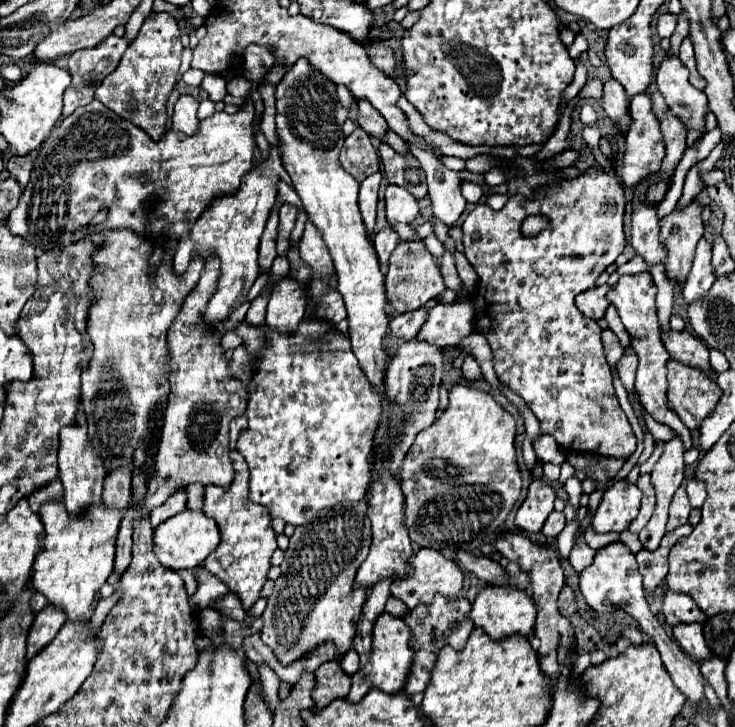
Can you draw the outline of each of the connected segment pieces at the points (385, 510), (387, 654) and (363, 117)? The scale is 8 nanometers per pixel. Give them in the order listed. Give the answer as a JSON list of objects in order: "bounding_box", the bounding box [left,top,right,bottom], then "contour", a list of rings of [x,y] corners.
[{"bounding_box":[356,475,412,587],"contour":[[[382,475],[382,479],[376,479],[368,493],[368,505],[370,505],[370,521],[372,521],[372,547],[366,557],[366,561],[360,565],[356,573],[356,587],[372,587],[374,581],[384,577],[400,579],[402,575],[410,573],[408,559],[412,557],[412,545],[408,531],[404,527],[404,495],[400,489],[398,479],[390,479],[390,475]]]},{"bounding_box":[348,613,414,701],"contour":[[[382,613],[376,623],[374,623],[374,633],[372,633],[372,653],[370,653],[370,663],[364,665],[356,675],[352,675],[352,689],[348,693],[348,701],[358,701],[362,699],[372,687],[384,691],[384,693],[400,693],[404,689],[410,663],[414,657],[414,651],[410,651],[410,629],[400,617],[394,617],[390,613]]]},{"bounding_box":[358,99,388,139],"contour":[[[360,99],[358,101],[358,125],[368,135],[372,135],[376,139],[382,139],[384,137],[384,131],[388,129],[386,119],[374,107],[370,107],[370,103],[366,99]]]}]

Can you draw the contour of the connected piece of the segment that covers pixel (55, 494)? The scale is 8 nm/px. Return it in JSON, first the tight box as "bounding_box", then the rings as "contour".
{"bounding_box":[28,479,62,513],"contour":[[[54,479],[54,483],[50,481],[50,485],[40,487],[38,491],[34,491],[34,493],[28,497],[30,507],[32,507],[36,513],[40,511],[42,503],[46,503],[46,501],[60,501],[60,499],[62,499],[62,481],[60,481],[60,479]]]}

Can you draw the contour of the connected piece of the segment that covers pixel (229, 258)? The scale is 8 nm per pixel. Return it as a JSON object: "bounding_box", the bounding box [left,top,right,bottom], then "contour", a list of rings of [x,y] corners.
{"bounding_box":[174,147,288,329],"contour":[[[270,147],[268,157],[264,157],[258,165],[250,169],[248,175],[242,177],[238,191],[234,191],[234,195],[222,195],[214,199],[206,207],[206,211],[200,215],[200,219],[196,219],[190,233],[186,233],[178,243],[178,249],[174,255],[174,271],[178,275],[186,273],[192,253],[198,253],[204,259],[210,255],[218,255],[222,261],[218,289],[214,297],[208,301],[208,307],[204,313],[212,329],[216,327],[218,321],[224,321],[238,305],[246,301],[246,293],[250,291],[256,277],[260,275],[258,245],[260,245],[260,237],[268,221],[270,209],[278,195],[278,181],[288,181],[288,173],[282,167],[280,153],[276,151],[276,147]]]}

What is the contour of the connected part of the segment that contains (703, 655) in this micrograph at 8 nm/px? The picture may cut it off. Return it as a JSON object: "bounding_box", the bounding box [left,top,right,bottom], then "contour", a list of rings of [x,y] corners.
{"bounding_box":[674,623,710,661],"contour":[[[700,623],[674,625],[674,639],[680,643],[680,647],[686,651],[686,655],[694,657],[696,661],[704,661],[710,657],[710,649],[706,647]]]}

